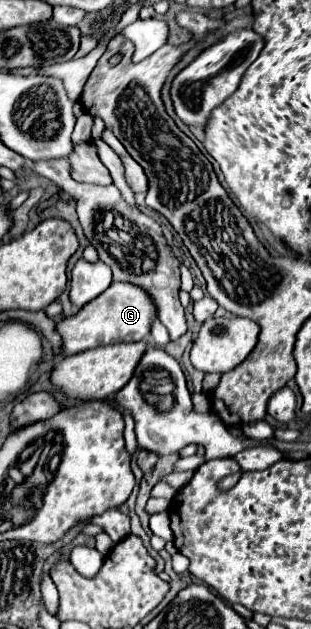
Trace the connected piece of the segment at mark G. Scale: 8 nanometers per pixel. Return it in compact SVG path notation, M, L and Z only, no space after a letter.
M111 283L111 289L107 289L103 297L95 297L95 301L87 303L77 315L63 319L57 325L57 331L63 337L63 353L75 355L79 351L87 351L97 345L145 339L151 331L151 323L155 317L157 309L147 291L129 283Z

